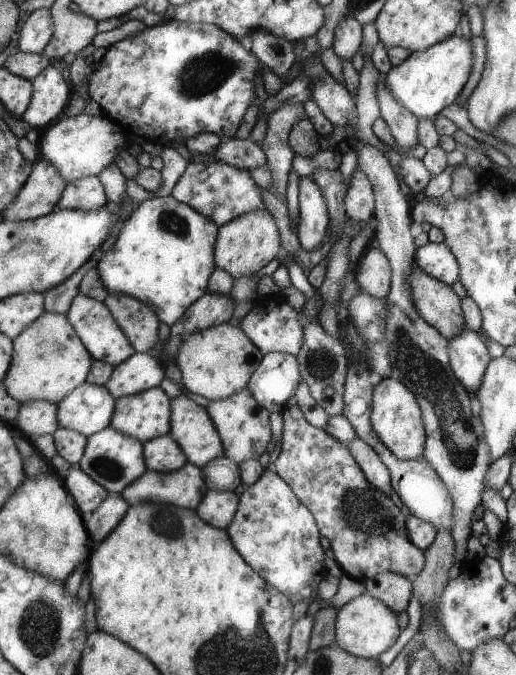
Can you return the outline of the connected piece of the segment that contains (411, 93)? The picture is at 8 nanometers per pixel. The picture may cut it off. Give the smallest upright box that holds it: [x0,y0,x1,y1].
[383,32,471,119]

